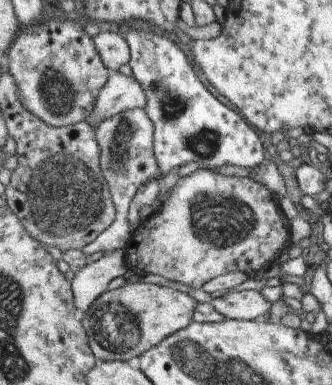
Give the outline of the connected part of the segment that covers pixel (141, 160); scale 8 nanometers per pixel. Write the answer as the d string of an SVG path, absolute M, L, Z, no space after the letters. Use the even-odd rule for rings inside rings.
M131 108L116 113L113 117L102 121L95 131L95 141L98 145L99 171L115 208L112 224L102 231L94 242L82 247L82 253L89 256L97 251L108 253L123 249L128 245L131 234L127 225L127 210L133 202L135 194L147 181L156 180L161 175L153 155L153 126L142 108Z

